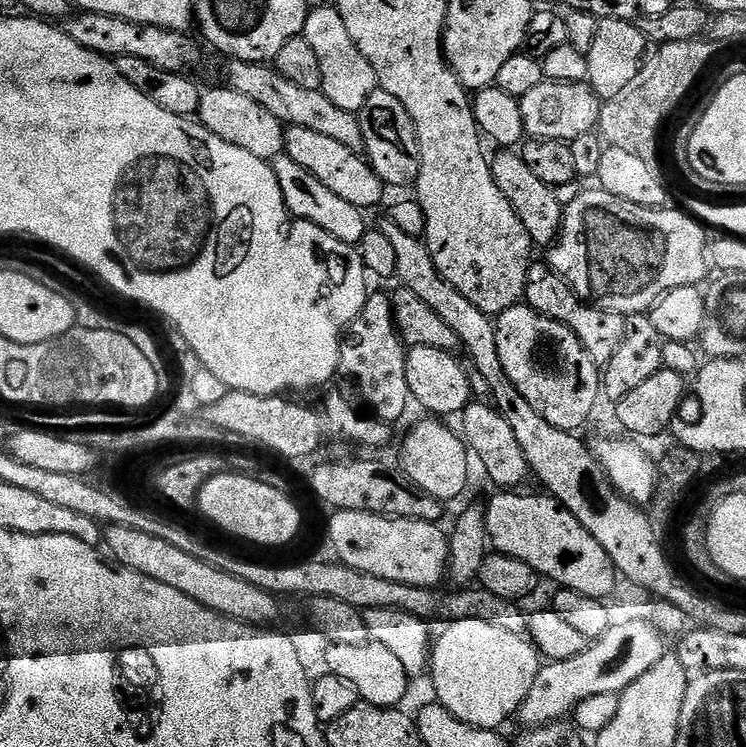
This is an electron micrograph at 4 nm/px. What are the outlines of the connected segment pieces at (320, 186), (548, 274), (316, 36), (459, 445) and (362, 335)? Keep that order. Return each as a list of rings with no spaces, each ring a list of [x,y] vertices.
[[[281,154],[271,161],[271,165],[274,178],[278,178],[278,186],[282,186],[282,198],[288,207],[289,217],[310,222],[326,230],[326,234],[338,238],[338,242],[343,244],[360,245],[362,238],[370,230],[370,224],[364,221],[365,209],[345,202],[340,195],[334,194],[334,190],[329,190],[323,182],[318,182],[318,178],[310,174],[310,170],[298,166],[294,158]]]
[[[533,262],[528,268],[523,303],[546,318],[554,318],[570,326],[578,342],[586,346],[586,354],[590,354],[590,358],[594,358],[594,362],[601,366],[608,364],[610,358],[614,358],[618,345],[622,343],[622,338],[626,334],[625,316],[622,313],[605,312],[579,300],[573,294],[571,286],[546,262]]]
[[[336,7],[311,9],[302,35],[306,42],[310,42],[314,54],[318,57],[322,70],[320,91],[326,94],[326,98],[330,98],[330,102],[334,102],[334,106],[359,114],[378,85],[374,66],[370,66],[370,62],[366,62],[366,57],[362,55],[362,50],[354,46],[354,38],[350,38],[350,33],[346,31],[346,22],[342,22],[342,14],[338,14]]]
[[[424,418],[421,424],[416,424],[408,432],[404,445],[400,448],[399,467],[408,475],[426,494],[435,500],[447,502],[456,500],[468,488],[468,458],[470,452],[465,442],[457,433],[447,428],[447,423],[436,418]]]
[[[373,291],[359,314],[347,325],[340,342],[339,371],[356,383],[361,398],[368,403],[367,411],[375,419],[395,425],[396,420],[407,414],[410,397],[406,386],[406,345],[396,331],[392,298],[387,291]]]

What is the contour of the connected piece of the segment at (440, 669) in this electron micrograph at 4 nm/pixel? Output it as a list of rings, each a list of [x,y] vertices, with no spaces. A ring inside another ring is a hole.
[[[463,620],[445,627],[440,637],[435,637],[430,648],[430,676],[432,688],[436,691],[435,699],[454,718],[479,728],[499,729],[509,719],[515,717],[522,706],[526,694],[530,694],[530,685],[538,678],[538,670],[542,666],[542,657],[525,637],[518,634],[506,634],[506,630],[497,630],[486,622]]]

